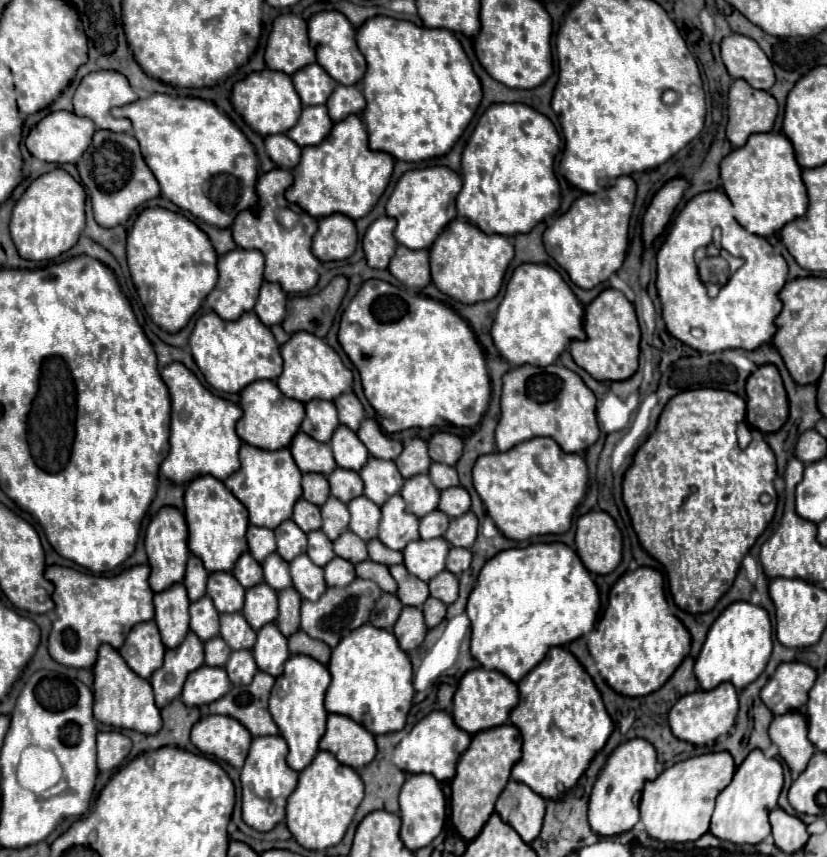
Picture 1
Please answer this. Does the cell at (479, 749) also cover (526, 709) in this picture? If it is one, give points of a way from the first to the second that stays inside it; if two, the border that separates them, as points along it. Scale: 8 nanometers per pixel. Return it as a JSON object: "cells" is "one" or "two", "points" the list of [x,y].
{"cells":"two","points":[[510,722],[519,728],[522,737],[522,757],[512,768],[510,778]]}

